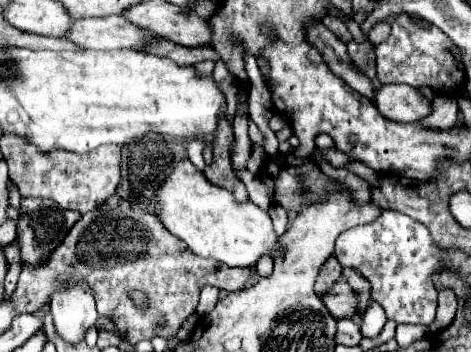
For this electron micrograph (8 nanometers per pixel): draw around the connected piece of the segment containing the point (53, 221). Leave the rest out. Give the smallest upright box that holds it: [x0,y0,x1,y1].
[17,197,81,265]

